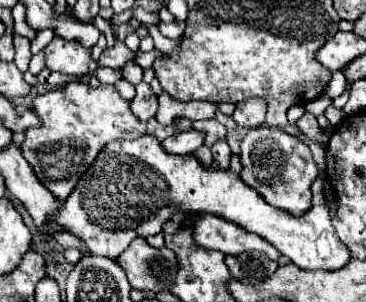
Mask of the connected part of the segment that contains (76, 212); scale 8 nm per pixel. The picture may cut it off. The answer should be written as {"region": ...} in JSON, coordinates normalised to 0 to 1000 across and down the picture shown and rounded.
{"region":[[[415,450],[301,470],[180,656],[158,735],[186,768],[219,781],[251,841],[317,861],[366,788],[443,768],[443,742],[481,695],[596,709],[716,781],[825,894],[923,894],[956,868],[956,834],[907,755],[896,682],[852,682],[836,709],[798,715],[781,695],[727,675],[639,570],[557,556],[519,517],[454,510],[443,477]]]}

